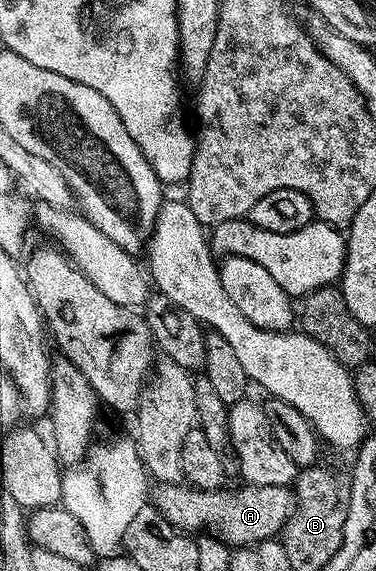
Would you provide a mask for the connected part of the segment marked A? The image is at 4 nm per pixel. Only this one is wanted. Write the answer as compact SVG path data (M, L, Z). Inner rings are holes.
M156 483L149 492L149 504L160 512L174 528L188 534L206 532L227 543L228 547L250 547L282 533L295 509L295 494L289 486L242 485L241 490L229 488L205 491L186 483Z

